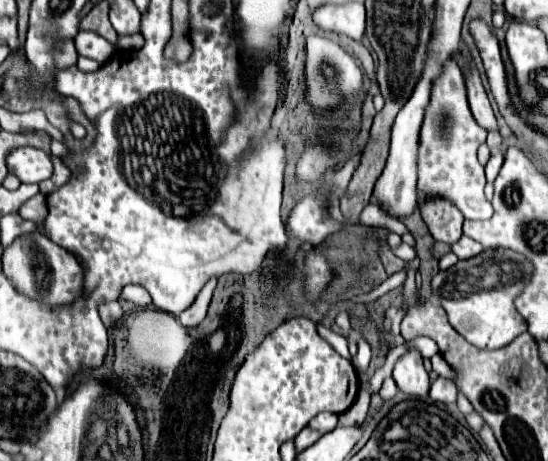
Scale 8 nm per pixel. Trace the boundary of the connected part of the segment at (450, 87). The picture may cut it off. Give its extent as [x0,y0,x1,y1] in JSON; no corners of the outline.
[418,60,492,220]

